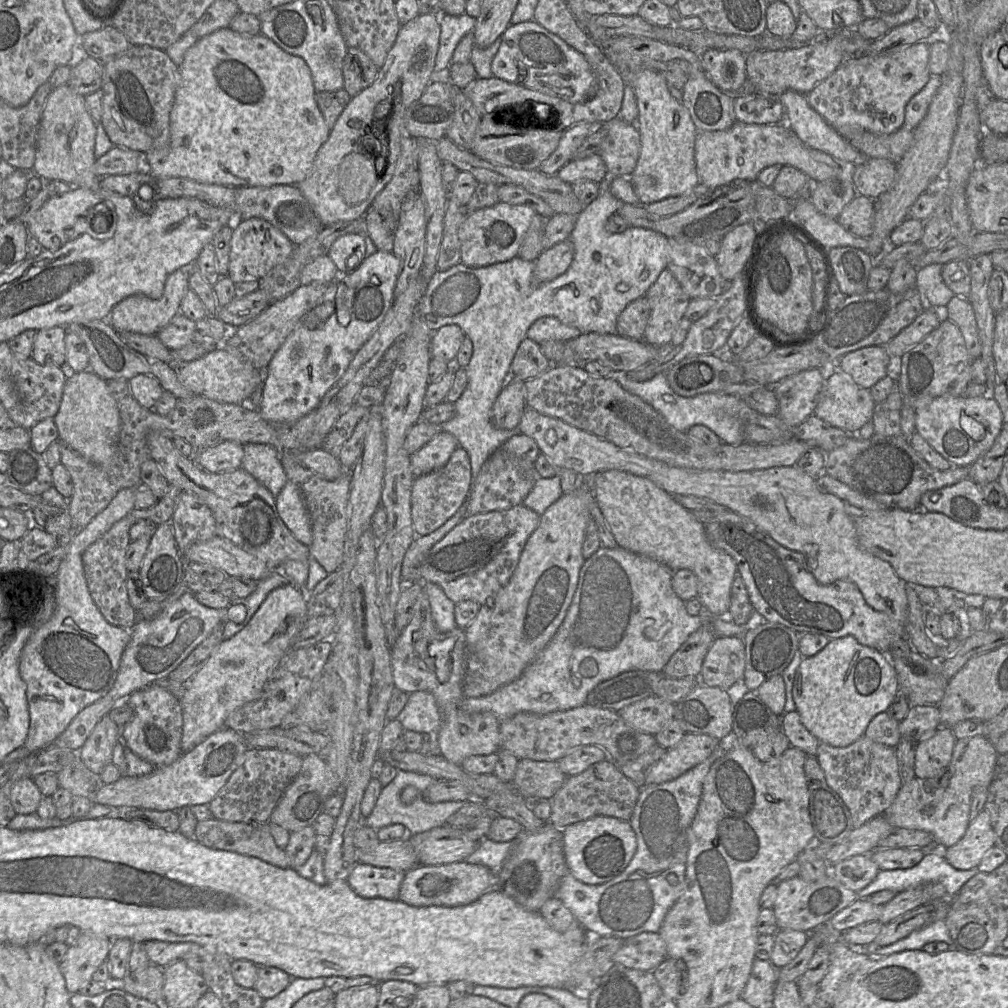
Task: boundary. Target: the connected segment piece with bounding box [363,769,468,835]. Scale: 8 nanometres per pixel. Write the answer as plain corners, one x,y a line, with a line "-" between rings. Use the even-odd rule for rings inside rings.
402,771
398,773
394,780
385,786
376,802
371,814
363,819
363,824
378,830
391,824
403,824
408,829
408,835
418,834
431,829
445,825
447,819
455,814
468,801
447,801
439,803
430,803
423,799
423,791
435,783
437,779
411,771
-
412,785
417,788
417,796
410,804
405,804
401,799
402,791
405,787

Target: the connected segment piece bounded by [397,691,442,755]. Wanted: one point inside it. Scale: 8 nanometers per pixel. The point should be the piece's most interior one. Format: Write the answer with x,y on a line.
421,713

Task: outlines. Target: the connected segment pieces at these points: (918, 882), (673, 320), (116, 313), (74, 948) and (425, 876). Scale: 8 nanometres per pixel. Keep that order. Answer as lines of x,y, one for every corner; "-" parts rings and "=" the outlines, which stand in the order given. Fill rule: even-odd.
926,853
912,868
879,871
869,885
857,892
857,896
866,899
882,890
890,890
898,894
925,884
940,883
946,889
947,898
952,899
978,872
977,867
969,870
954,868
941,853
=
667,267
645,297
650,305
650,316
643,340
653,346
666,347
671,343
691,299
=
177,269
167,277
161,298
151,299
140,294
126,297
113,307
108,321
117,332
157,335
180,312
181,302
189,288
188,271
=
81,932
77,941
68,947
59,967
70,994
79,993
93,979
97,968
108,960
112,941
89,932
=
466,861
431,866
418,865
405,873
398,899
415,907
456,907
475,902
492,888
494,877
483,865

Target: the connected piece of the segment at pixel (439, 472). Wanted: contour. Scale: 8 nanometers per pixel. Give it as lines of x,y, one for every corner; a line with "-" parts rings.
459,446
445,466
415,477
411,491
411,516
417,536
424,536
435,531
459,510
469,496
472,479
469,454

